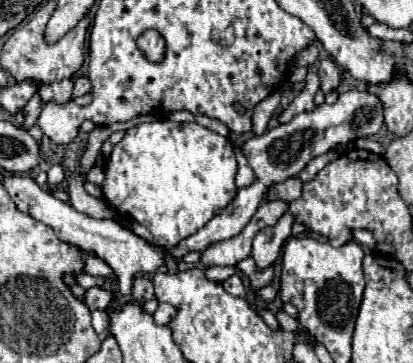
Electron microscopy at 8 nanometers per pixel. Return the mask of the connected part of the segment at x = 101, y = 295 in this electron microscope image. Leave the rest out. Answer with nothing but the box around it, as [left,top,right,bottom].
[84,287,114,311]

